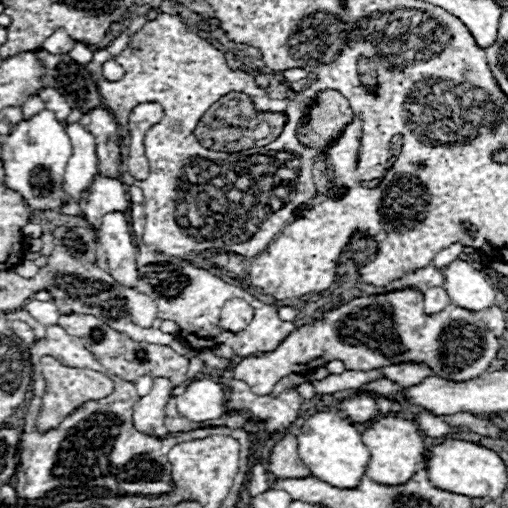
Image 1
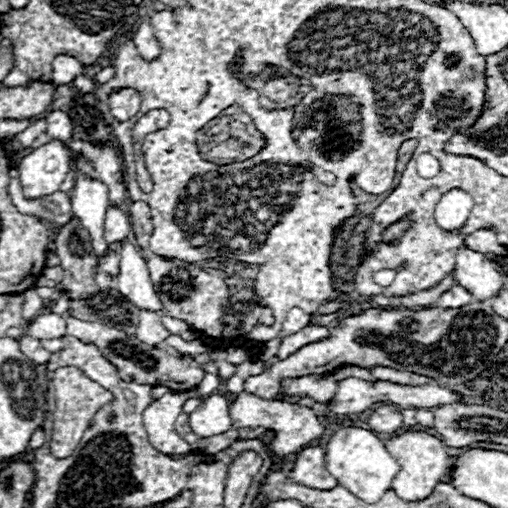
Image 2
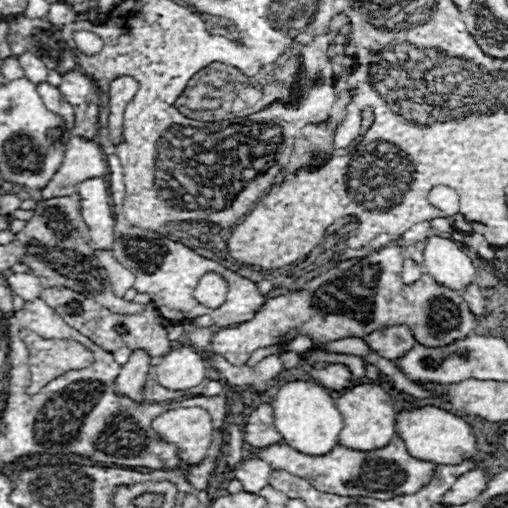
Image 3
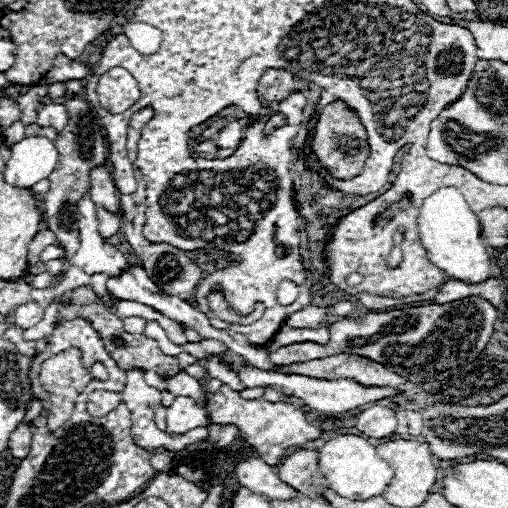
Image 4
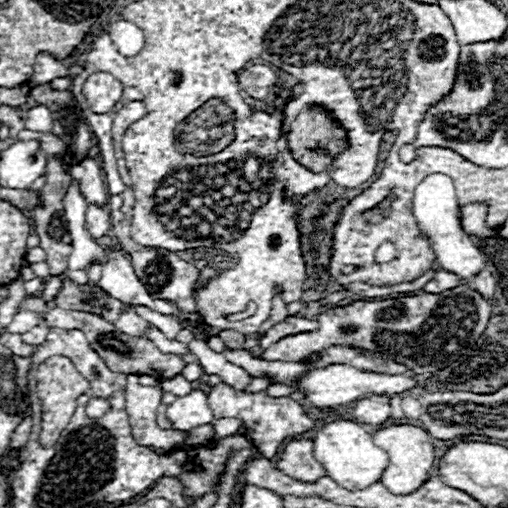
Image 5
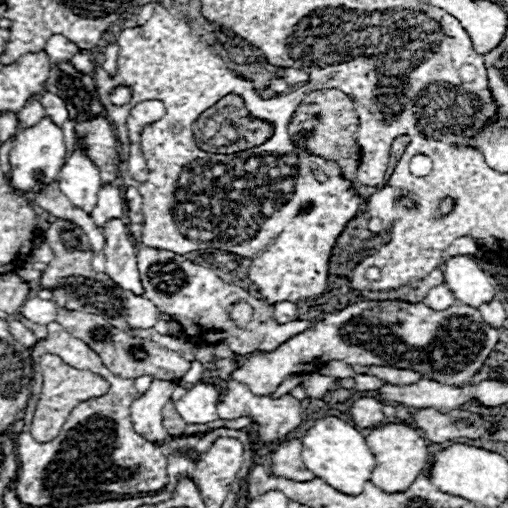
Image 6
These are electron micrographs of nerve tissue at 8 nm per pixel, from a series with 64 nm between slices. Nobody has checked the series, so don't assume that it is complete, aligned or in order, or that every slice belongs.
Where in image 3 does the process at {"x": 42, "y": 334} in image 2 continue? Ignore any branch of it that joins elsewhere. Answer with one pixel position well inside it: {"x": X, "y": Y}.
{"x": 27, "y": 284}

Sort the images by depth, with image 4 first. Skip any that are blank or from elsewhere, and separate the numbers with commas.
4, 5, 2, 6, 1, 3

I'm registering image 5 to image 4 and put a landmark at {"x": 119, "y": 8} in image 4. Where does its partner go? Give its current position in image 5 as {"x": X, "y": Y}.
{"x": 99, "y": 11}

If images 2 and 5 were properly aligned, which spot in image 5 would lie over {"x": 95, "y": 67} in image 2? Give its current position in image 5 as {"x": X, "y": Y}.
{"x": 74, "y": 58}

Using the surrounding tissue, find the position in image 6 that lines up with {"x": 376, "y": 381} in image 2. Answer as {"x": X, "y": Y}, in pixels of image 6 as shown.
{"x": 362, "y": 378}

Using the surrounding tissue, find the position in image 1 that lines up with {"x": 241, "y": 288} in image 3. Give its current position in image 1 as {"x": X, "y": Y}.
{"x": 263, "y": 317}

